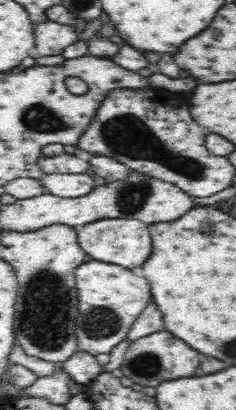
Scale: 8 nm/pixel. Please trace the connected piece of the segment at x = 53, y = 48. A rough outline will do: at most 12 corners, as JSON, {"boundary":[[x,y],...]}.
{"boundary":[[35,24],[38,56],[61,55],[79,40],[70,24]]}

